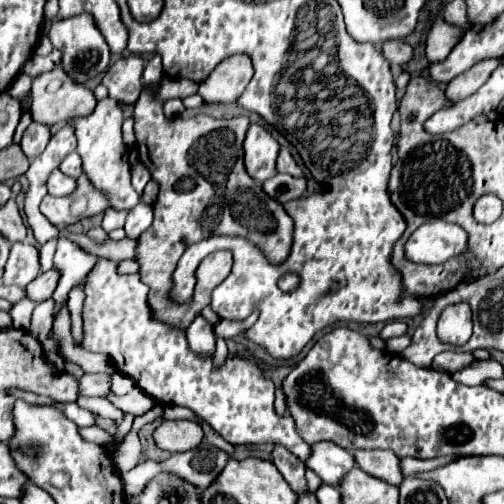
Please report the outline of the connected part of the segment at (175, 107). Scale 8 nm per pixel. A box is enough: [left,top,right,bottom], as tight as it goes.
[164,99,184,117]

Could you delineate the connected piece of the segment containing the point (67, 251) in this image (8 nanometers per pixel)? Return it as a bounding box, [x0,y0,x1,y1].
[54,237,98,313]

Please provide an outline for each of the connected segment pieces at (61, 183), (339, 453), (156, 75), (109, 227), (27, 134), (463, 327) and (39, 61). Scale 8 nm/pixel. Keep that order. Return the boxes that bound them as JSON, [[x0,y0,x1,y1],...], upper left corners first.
[[48,169,76,197],[306,441,356,485],[144,55,162,85],[102,209,130,233],[20,121,50,161],[438,303,472,345],[22,49,62,77]]

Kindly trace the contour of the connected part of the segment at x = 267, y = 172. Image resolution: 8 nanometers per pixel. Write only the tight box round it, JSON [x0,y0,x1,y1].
[244,125,278,181]

